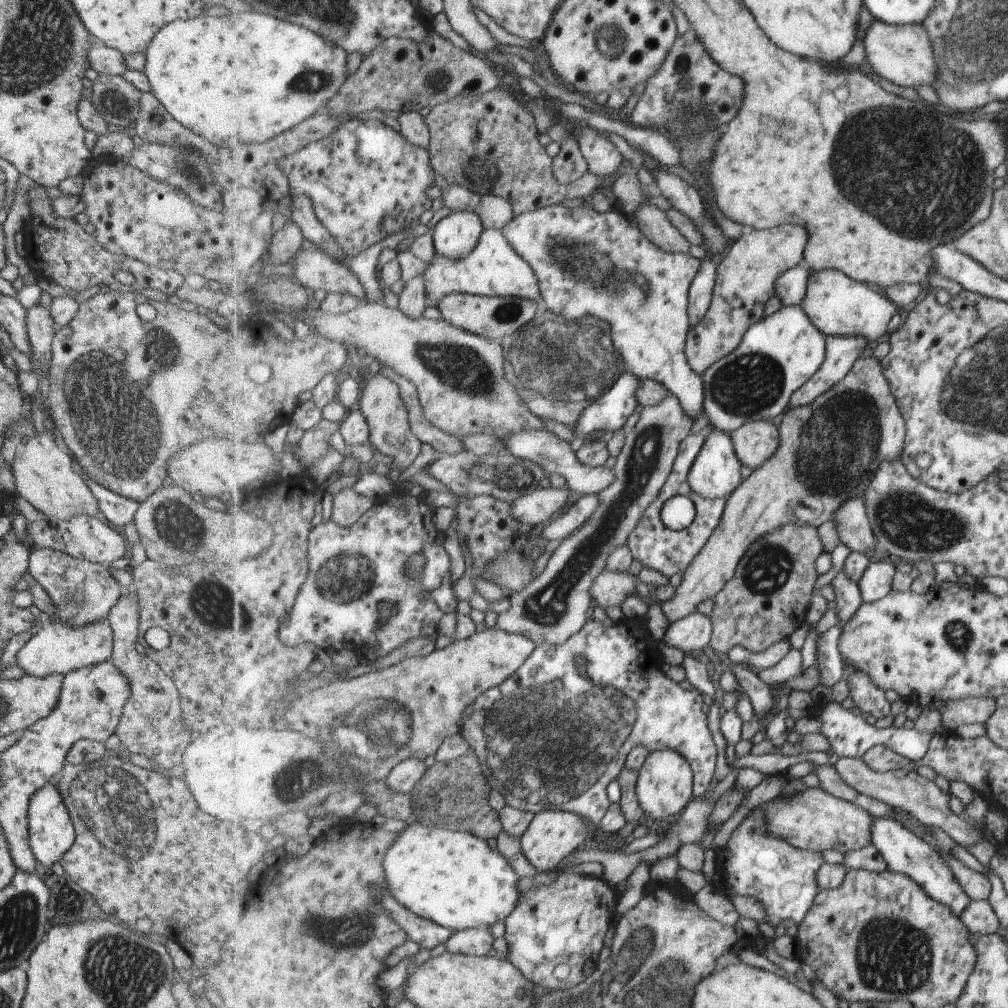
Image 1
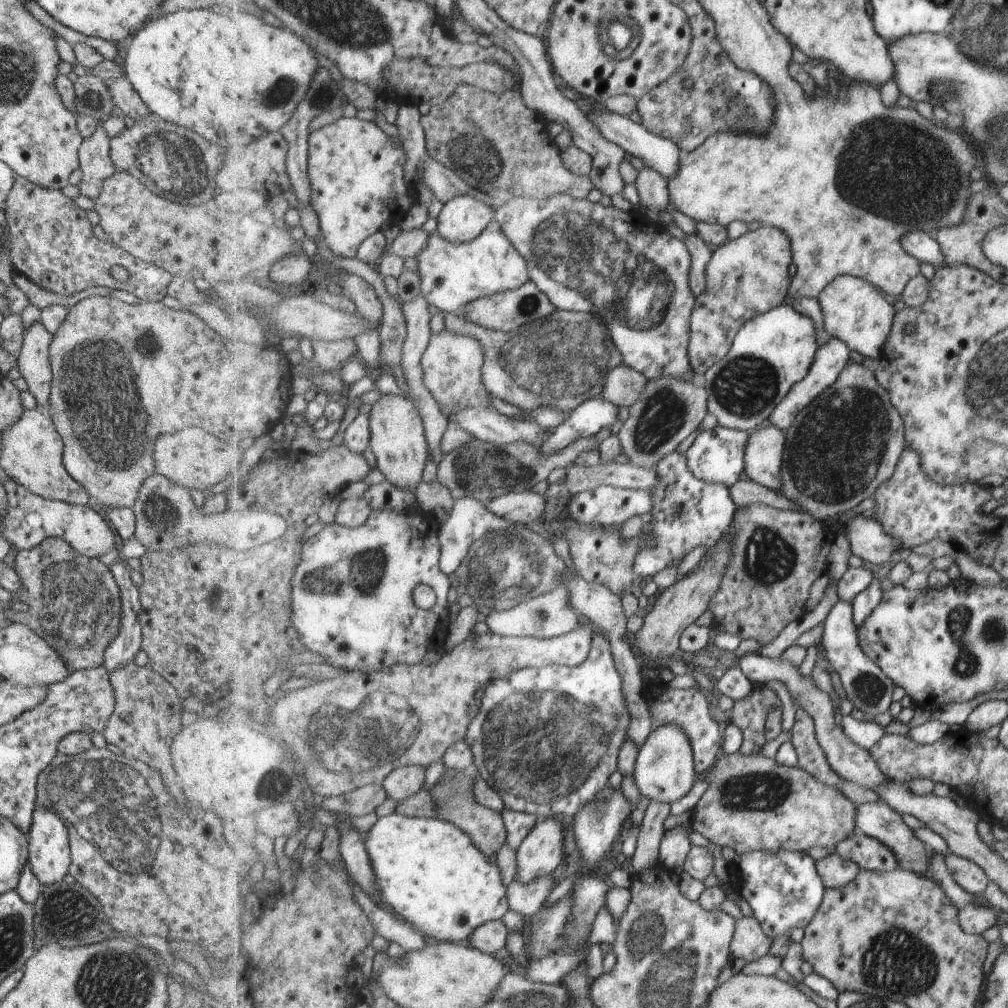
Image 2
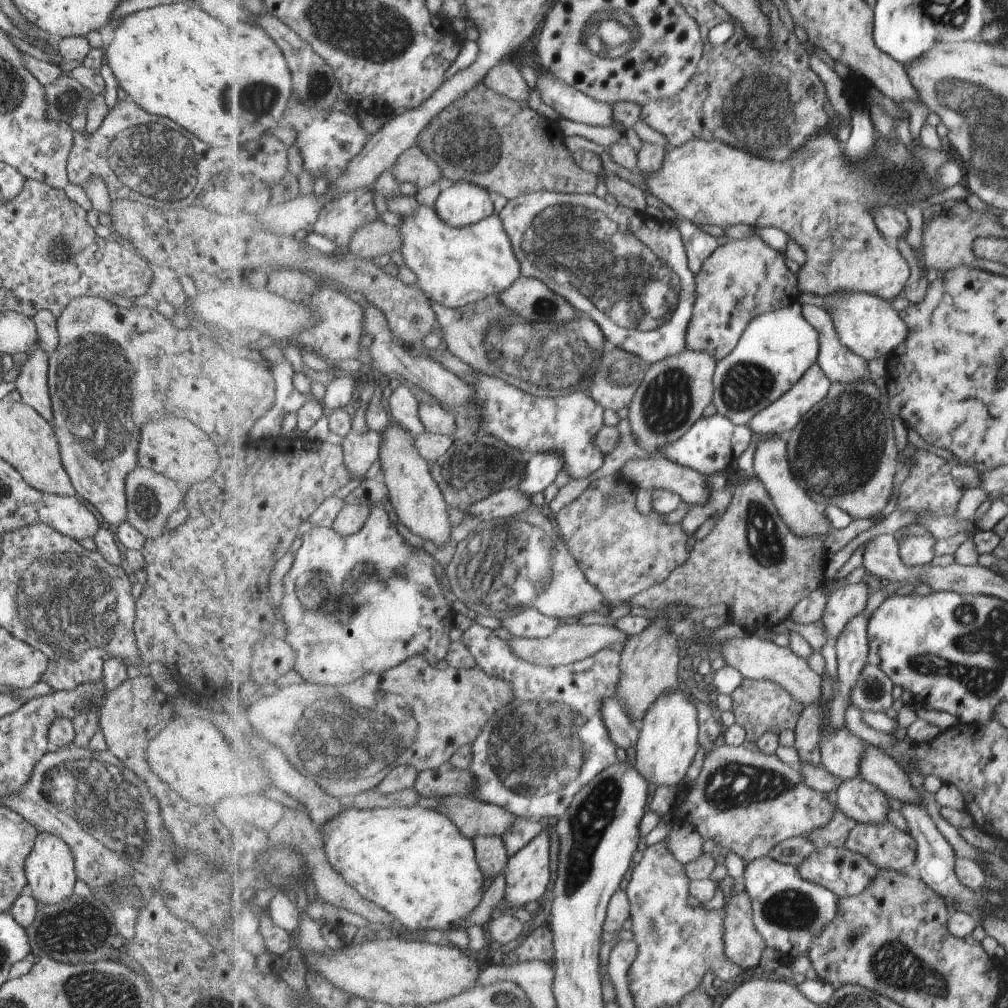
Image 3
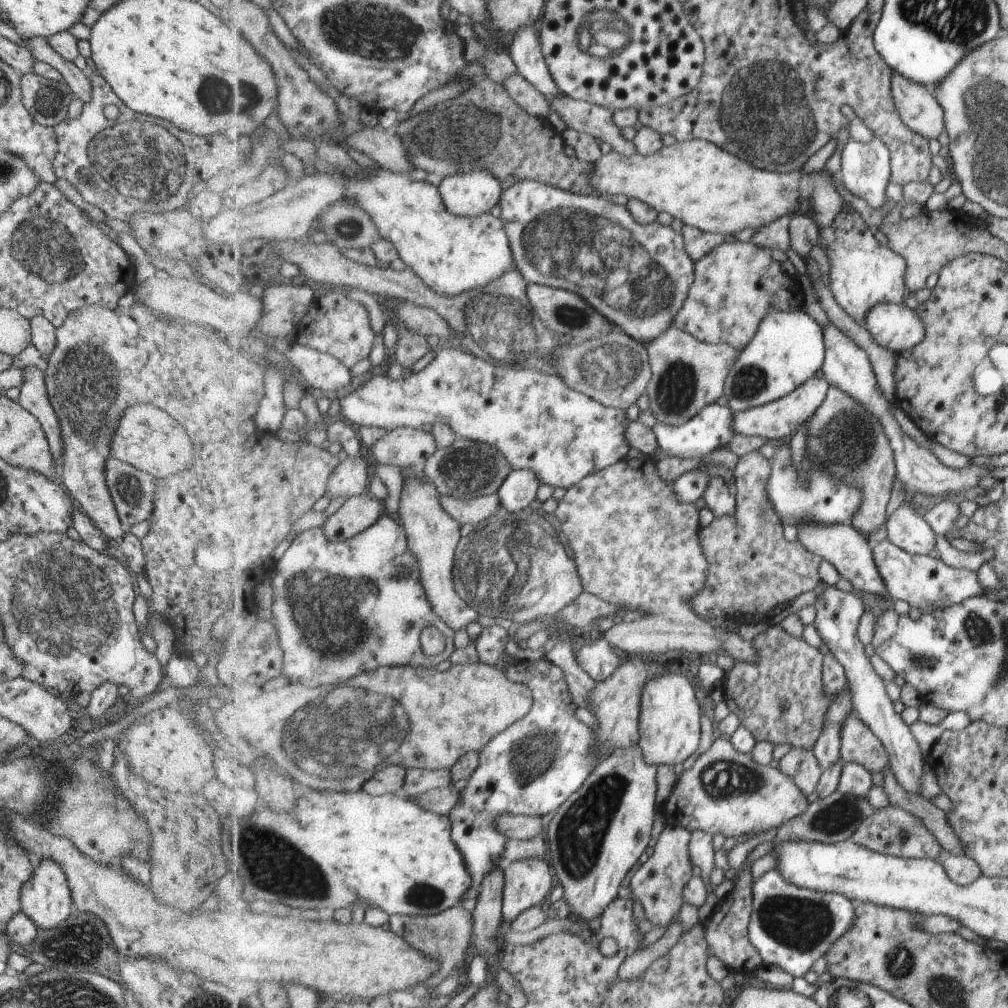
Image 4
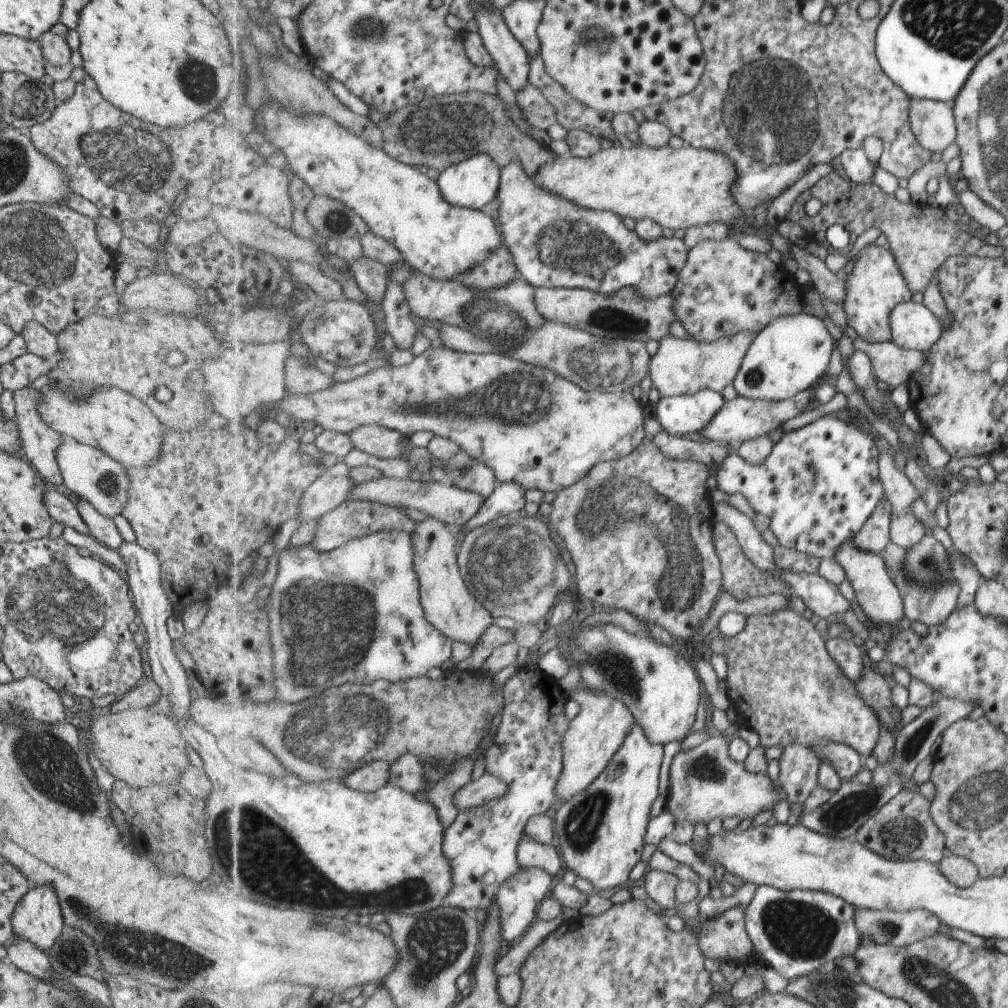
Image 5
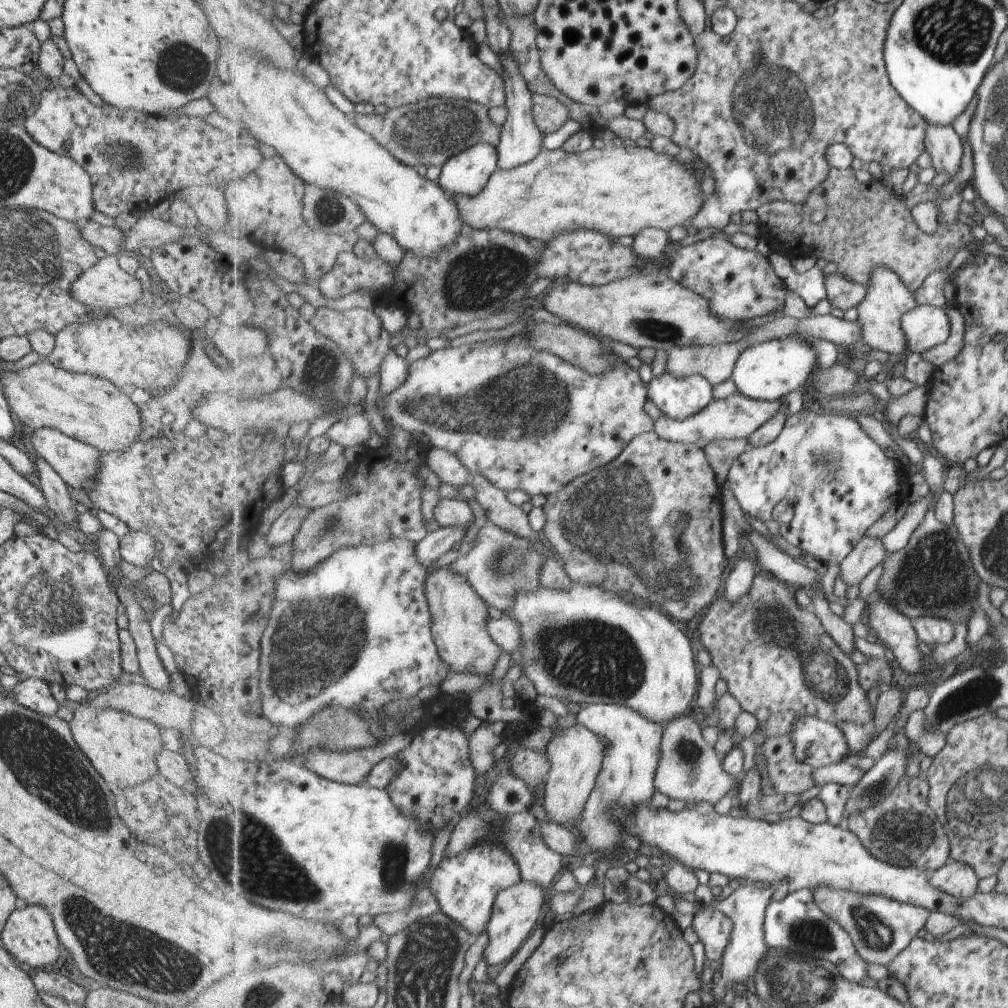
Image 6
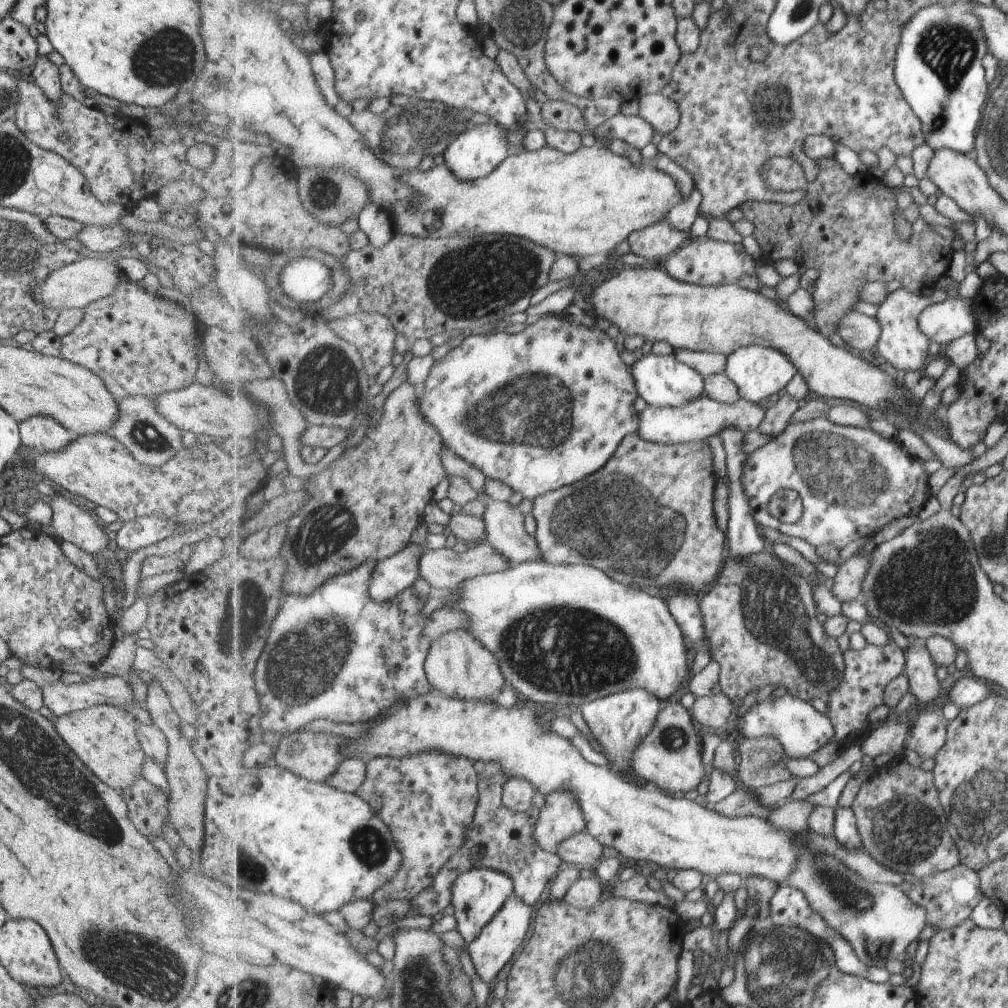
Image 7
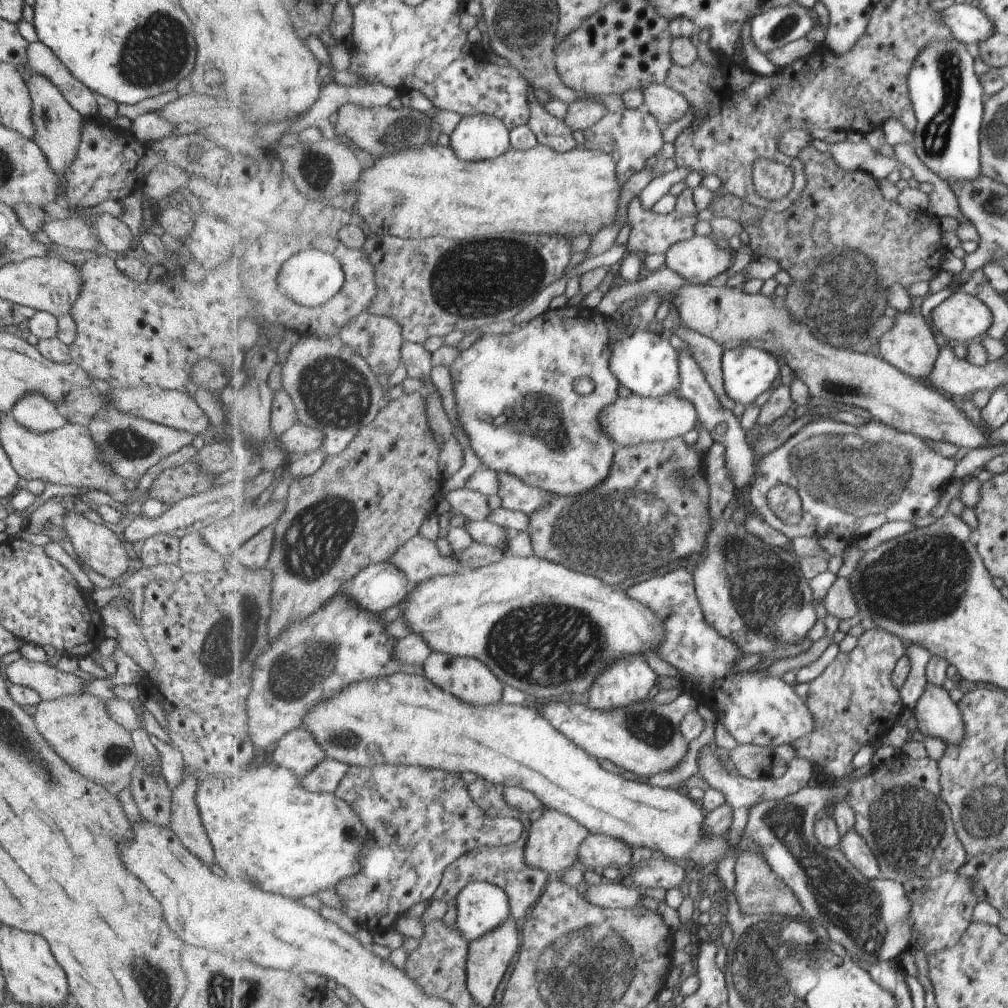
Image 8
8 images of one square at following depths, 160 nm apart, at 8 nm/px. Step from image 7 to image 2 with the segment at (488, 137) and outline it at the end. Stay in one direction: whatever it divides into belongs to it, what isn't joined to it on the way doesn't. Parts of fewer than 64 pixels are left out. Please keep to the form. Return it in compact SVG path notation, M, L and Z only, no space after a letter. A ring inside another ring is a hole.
M473 197L454 198L440 211L436 232L455 244L474 241L495 220L495 209Z

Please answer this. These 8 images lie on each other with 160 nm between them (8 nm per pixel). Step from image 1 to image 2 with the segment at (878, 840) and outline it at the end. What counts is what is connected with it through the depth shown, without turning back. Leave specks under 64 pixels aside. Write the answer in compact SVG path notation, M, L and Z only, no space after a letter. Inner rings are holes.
M885 800L876 803L867 803L858 805L858 816L856 817L857 831L865 833L871 838L879 839L879 842L886 844L895 853L898 860L898 866L908 871L914 871L916 875L927 878L930 870L930 861L932 860L932 851L928 846L921 843L911 829L909 829L901 815L892 806L889 806Z

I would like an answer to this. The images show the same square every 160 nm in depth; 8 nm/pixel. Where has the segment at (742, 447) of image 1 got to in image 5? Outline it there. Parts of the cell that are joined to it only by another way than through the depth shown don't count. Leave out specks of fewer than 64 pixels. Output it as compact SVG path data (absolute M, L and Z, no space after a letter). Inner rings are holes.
M853 539L841 545L836 552L836 558L846 572L846 578L853 586L856 600L867 618L878 625L889 624L898 626L903 618L902 598L895 586L895 581L889 576L885 568L885 560L882 554L859 548Z

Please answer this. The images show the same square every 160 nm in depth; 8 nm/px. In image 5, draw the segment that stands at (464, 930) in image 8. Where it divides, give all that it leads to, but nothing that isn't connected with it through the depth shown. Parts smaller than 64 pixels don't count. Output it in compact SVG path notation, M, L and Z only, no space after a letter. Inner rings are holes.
M519 668L509 677L503 686L506 708L502 714L500 727L494 736L493 744L486 751L485 773L499 777L507 783L507 792L500 798L487 804L457 811L455 822L446 830L444 853L454 868L456 886L447 896L447 902L463 910L483 909L488 912L492 898L497 896L501 885L521 870L519 864L519 846L524 830L531 817L543 815L558 798L556 789L564 769L564 735L570 729L571 721L565 716L565 706L569 697L561 691L556 678L535 668Z

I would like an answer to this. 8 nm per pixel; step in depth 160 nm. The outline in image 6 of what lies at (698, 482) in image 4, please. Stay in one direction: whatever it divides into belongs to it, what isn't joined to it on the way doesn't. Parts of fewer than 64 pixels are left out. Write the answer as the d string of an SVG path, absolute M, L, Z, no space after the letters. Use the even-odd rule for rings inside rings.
M803 410L788 418L783 433L771 444L767 446L759 446L759 448L750 447L745 454L741 456L732 465L728 473L728 484L735 494L735 498L749 516L759 520L765 524L772 518L780 523L779 533L787 542L801 548L807 556L812 556L815 560L826 564L827 562L837 562L840 564L857 548L859 542L867 534L867 530L879 520L879 518L887 518L887 514L891 514L891 510L895 510L895 504L899 504L905 494L907 494L907 486L905 486L905 472L899 474L899 468L895 466L895 460L887 456L887 452L883 450L885 446L880 446L879 442L872 438L872 434L867 430L863 430L861 424L855 420L855 416L840 415L835 411L808 413Z

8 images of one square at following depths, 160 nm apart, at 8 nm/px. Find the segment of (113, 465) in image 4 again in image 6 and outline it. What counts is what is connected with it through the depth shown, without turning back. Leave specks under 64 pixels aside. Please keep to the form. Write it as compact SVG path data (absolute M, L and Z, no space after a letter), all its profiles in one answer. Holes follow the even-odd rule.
M51 428L31 429L29 440L31 440L35 454L49 464L51 470L63 480L66 486L83 490L84 493L95 486L95 474L99 468L99 451L97 449Z

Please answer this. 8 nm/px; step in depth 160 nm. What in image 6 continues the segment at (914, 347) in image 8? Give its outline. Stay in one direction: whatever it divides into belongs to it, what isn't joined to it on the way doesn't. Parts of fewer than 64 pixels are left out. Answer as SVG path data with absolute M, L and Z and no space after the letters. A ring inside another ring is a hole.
M879 266L867 285L867 296L858 306L858 320L863 326L863 341L871 349L888 353L892 358L907 353L907 336L903 334L902 316L916 308L913 293L890 267Z

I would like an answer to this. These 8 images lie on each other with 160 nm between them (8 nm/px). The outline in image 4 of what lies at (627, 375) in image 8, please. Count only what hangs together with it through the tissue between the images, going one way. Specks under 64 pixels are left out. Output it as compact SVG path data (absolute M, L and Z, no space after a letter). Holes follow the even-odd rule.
M709 404L705 406L701 412L697 412L697 416L693 416L689 422L685 424L675 424L669 426L667 422L656 422L654 428L655 435L659 440L661 450L665 450L665 454L679 458L703 458L706 459L709 454L713 454L719 448L727 449L727 446L733 436L735 436L735 428L733 428L733 411L730 407L723 404Z

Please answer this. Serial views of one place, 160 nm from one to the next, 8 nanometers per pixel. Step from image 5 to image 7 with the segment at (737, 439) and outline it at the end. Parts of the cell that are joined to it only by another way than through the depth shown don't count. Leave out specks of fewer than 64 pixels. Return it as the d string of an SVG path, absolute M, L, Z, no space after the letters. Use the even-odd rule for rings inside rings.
M702 396L695 402L681 406L681 408L662 407L646 405L639 416L639 438L649 440L649 442L661 443L665 445L675 445L680 443L706 441L711 436L719 436L723 428L737 428L741 432L749 433L758 430L766 418L766 410L761 404L753 404L741 397L735 404L725 404L717 402L710 397Z

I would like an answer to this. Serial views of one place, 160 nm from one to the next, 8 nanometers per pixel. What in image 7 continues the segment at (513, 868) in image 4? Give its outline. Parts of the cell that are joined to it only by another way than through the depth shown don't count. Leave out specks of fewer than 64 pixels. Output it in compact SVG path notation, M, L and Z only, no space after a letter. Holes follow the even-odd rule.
M514 894L511 898L507 898L506 905L491 920L490 925L483 930L482 934L468 945L470 960L482 982L489 984L491 980L495 980L497 974L503 970L503 966L509 960L513 960L515 952L523 946L529 928L532 928L531 918L533 918L533 908Z

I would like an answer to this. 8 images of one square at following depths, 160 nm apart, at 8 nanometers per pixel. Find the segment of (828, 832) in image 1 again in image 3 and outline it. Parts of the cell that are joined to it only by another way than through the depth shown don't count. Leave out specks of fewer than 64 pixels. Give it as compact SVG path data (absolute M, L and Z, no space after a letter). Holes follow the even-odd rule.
M745 741L741 746L729 746L727 744L721 745L718 748L714 748L709 754L705 755L703 768L697 777L692 789L688 792L686 800L682 802L677 808L675 807L672 812L672 820L674 824L691 823L697 829L697 832L701 833L701 836L706 840L712 840L717 847L727 848L728 850L736 853L744 863L753 862L755 859L766 857L777 844L781 844L783 840L787 838L795 838L795 836L807 836L811 835L813 830L821 829L830 824L834 820L834 814L838 810L837 802L833 804L831 798L827 796L827 793L822 793L811 788L804 779L804 774L799 768L792 767L790 764L783 762L778 756L773 754L767 754L759 748L758 743Z

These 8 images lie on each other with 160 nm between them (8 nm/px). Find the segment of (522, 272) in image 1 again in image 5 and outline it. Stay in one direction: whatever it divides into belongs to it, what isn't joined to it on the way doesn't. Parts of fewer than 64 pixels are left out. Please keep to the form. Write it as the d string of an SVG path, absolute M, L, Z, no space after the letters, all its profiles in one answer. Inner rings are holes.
M273 101L268 105L257 102L253 112L247 113L247 119L267 150L283 152L288 166L313 190L315 196L329 195L358 212L373 233L386 238L402 252L403 260L413 269L437 281L453 281L483 265L504 242L496 220L487 213L447 202L438 181L431 180L418 167L404 164L386 149L374 147L332 118L315 116L300 119L297 114L289 114L281 103Z

